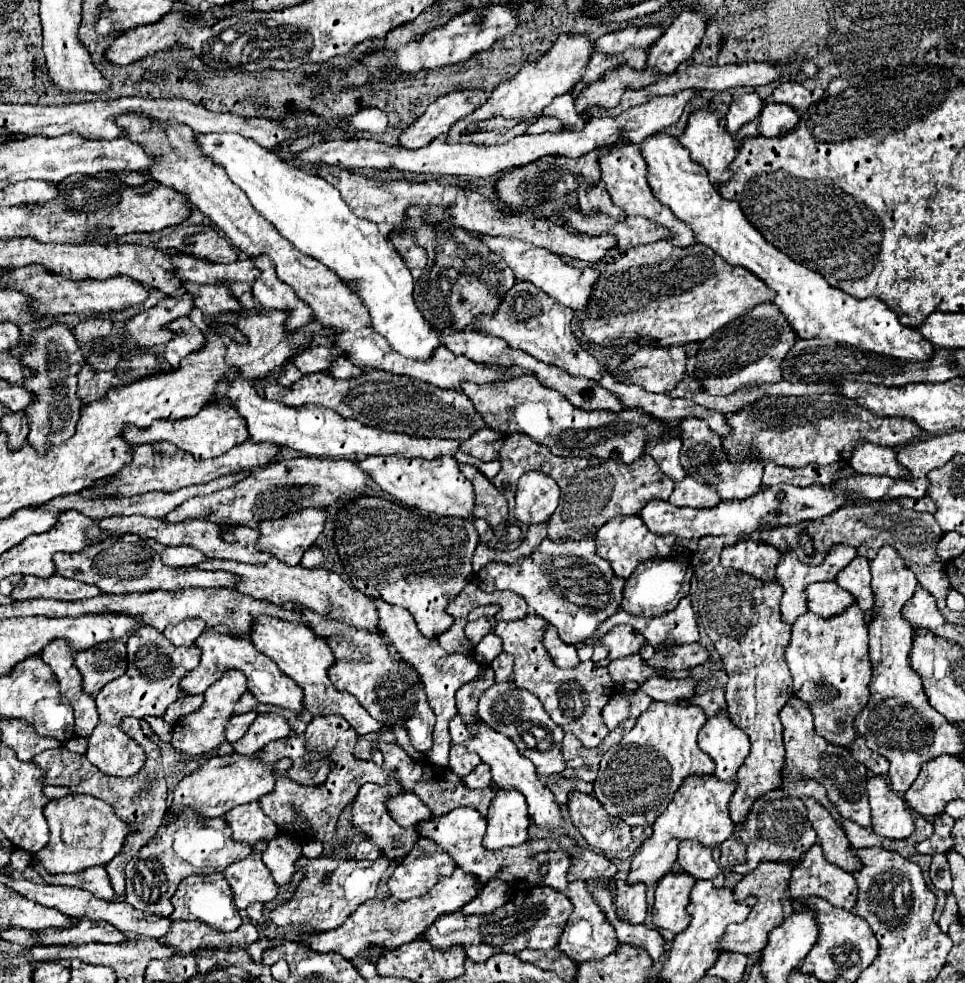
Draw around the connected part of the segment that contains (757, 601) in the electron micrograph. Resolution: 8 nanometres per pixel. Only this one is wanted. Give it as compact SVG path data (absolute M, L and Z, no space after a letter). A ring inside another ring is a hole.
M704 536L698 540L698 548L692 554L692 566L698 578L698 588L700 588L700 600L698 600L698 610L700 610L700 622L714 642L722 662L724 670L728 672L728 684L726 684L726 702L728 702L728 712L730 718L738 728L742 728L748 738L750 738L750 754L744 760L744 764L738 770L738 788L734 796L730 798L730 818L740 824L744 816L748 814L752 802L768 792L780 786L780 770L784 764L784 742L782 742L782 722L778 718L780 708L788 702L792 696L792 676L784 658L784 650L790 642L790 626L780 620L780 598L782 598L782 588L776 582L760 582L748 574L736 572L736 570L726 570L720 566L720 536Z

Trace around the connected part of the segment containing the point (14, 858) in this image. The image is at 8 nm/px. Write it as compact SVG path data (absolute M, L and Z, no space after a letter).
M20 848L14 850L14 854L10 854L10 862L8 862L8 870L10 872L24 872L28 866L32 864L32 856Z

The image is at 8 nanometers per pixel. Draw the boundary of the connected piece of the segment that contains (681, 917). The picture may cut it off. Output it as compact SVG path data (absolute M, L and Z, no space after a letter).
M668 872L658 882L654 892L652 924L660 930L670 930L678 934L688 928L692 916L686 912L688 894L694 886L694 878L684 872Z

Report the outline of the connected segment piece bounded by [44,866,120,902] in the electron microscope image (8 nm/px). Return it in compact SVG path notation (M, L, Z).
M104 866L90 868L82 874L62 874L62 876L44 874L44 878L46 878L48 884L68 884L68 886L74 886L74 888L88 890L100 900L108 900L108 902L120 900L120 896L112 890L112 884L108 882L108 874L106 874Z

